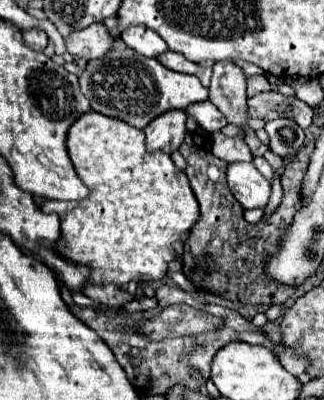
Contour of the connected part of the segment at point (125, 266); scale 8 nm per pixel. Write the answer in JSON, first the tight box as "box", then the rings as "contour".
{"box":[42,112,200,286],"contour":[[[86,112],[72,124],[68,132],[68,154],[80,178],[88,184],[90,196],[80,202],[46,200],[42,204],[42,210],[58,214],[62,224],[62,238],[56,242],[56,250],[72,262],[90,264],[90,284],[126,286],[130,282],[166,278],[168,264],[176,258],[174,244],[190,234],[200,218],[200,206],[186,172],[180,170],[166,152],[146,152],[142,130],[124,124],[122,120],[112,120],[100,112]]]}

